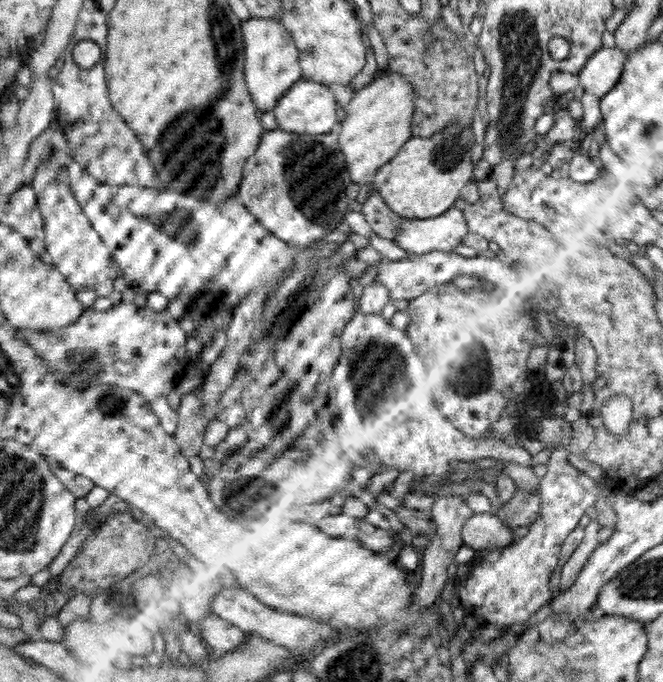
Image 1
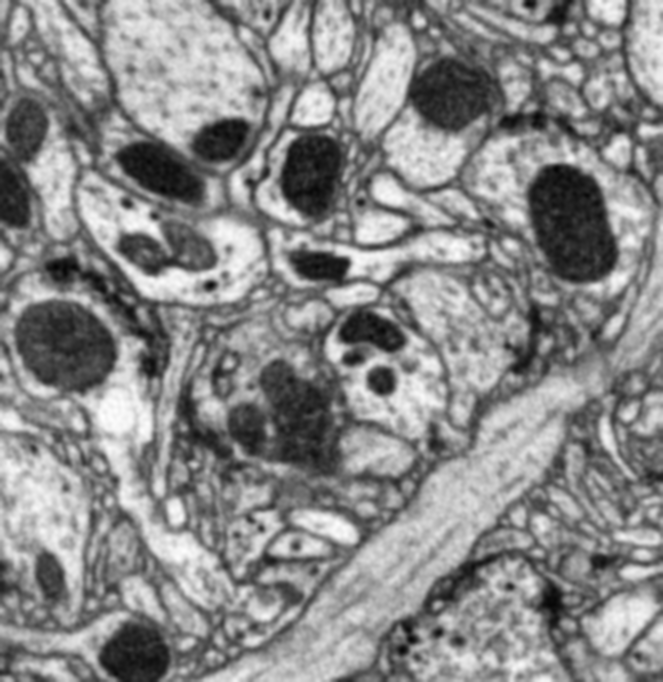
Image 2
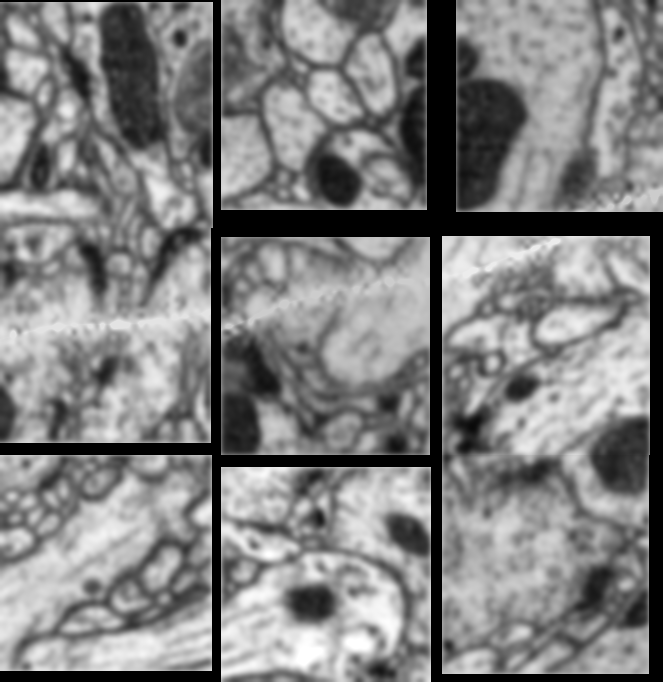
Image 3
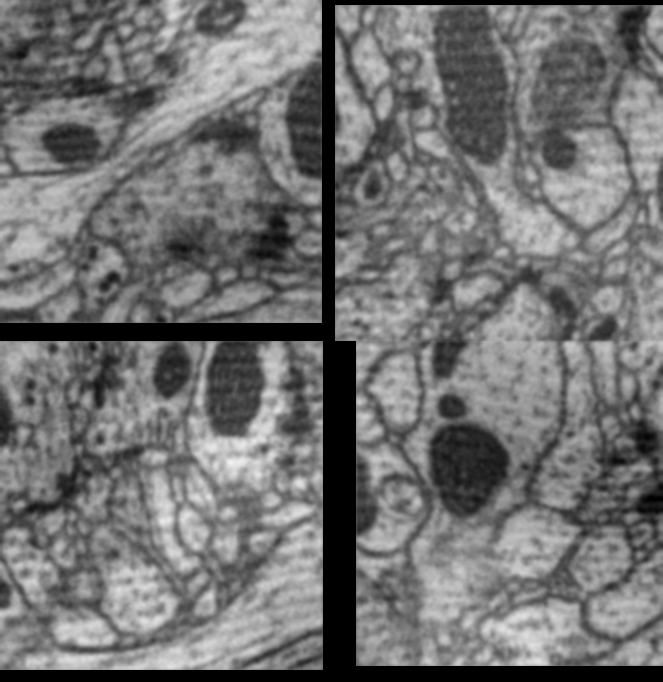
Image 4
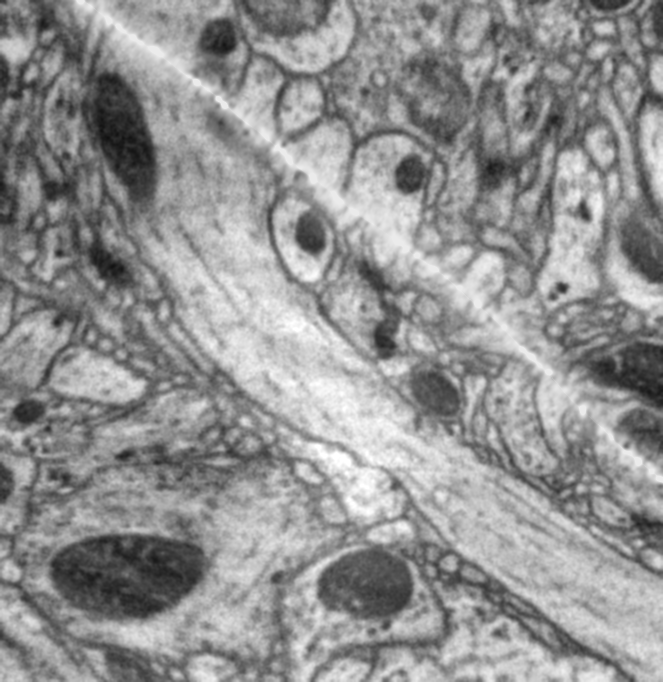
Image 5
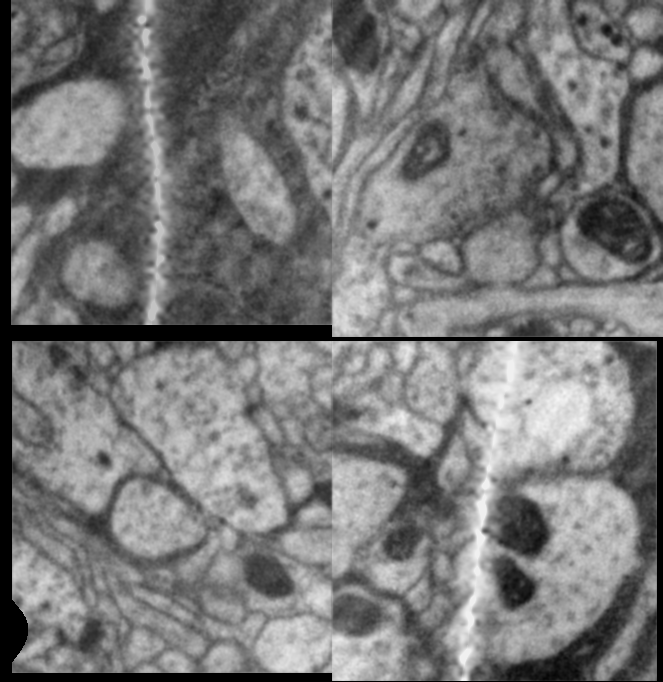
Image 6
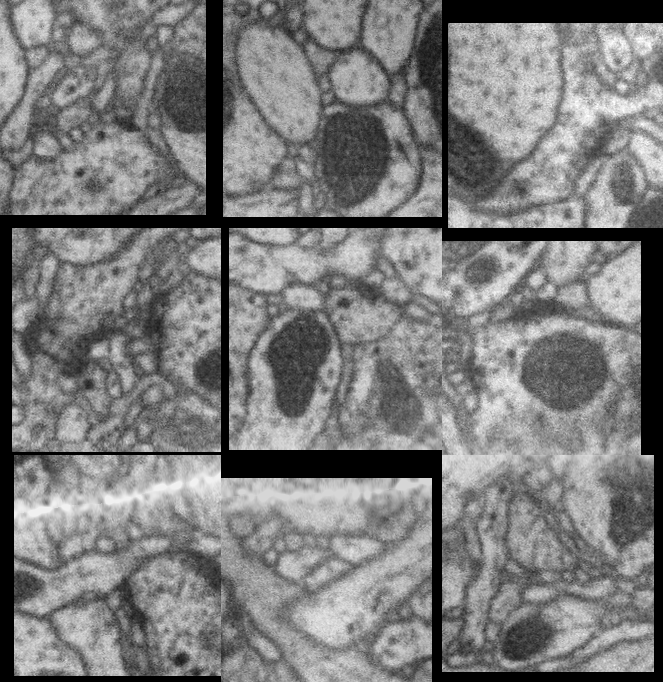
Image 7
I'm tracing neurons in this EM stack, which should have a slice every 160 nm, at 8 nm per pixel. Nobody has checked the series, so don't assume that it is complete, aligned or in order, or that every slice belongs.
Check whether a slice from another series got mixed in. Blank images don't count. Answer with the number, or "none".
6

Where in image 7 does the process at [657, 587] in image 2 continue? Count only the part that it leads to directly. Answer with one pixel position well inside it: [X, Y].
[92, 630]

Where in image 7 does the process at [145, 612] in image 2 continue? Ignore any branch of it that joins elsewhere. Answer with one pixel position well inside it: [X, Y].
[508, 596]

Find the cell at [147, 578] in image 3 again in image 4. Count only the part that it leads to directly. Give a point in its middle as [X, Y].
[155, 493]

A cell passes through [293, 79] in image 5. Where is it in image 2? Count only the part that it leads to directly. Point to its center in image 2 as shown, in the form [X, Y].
[316, 104]

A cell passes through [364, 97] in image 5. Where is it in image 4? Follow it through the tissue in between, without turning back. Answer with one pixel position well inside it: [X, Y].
[567, 63]

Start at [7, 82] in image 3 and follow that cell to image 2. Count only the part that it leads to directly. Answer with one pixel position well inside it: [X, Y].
[608, 7]

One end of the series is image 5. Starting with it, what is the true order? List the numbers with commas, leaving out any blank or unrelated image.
5, 3, 4, 1, 7, 2

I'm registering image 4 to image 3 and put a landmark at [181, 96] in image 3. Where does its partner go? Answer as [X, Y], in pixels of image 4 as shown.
[529, 101]

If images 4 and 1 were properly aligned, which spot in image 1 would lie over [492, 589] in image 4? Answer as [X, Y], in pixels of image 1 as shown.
[187, 298]

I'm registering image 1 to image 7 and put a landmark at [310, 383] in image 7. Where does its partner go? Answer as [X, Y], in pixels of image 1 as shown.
[359, 399]

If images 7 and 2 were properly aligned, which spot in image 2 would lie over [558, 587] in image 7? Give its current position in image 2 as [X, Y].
[112, 614]

